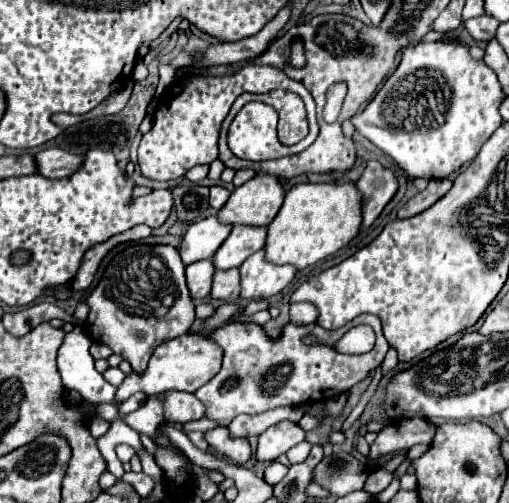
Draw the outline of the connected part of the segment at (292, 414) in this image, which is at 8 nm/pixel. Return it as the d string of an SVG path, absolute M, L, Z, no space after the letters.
M279 407L279 409L271 409L255 417L239 415L231 421L229 431L233 437L253 437L253 435L261 435L273 423L279 423L285 419L299 421L299 417L303 417L303 411L299 407Z

